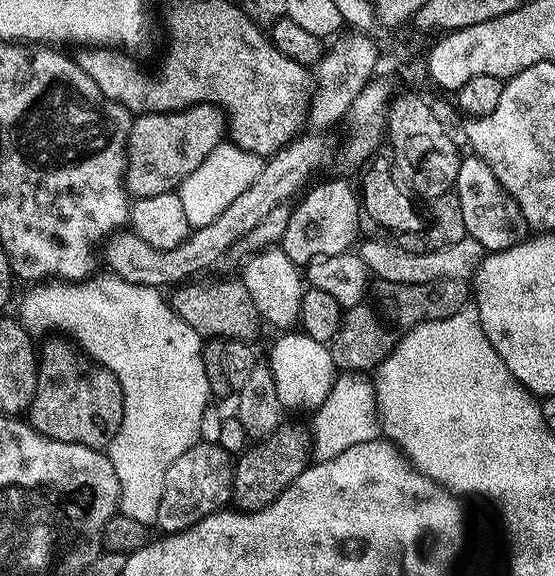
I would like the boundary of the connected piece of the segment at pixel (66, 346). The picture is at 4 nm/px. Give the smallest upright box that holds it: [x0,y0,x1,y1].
[26,337,124,451]

